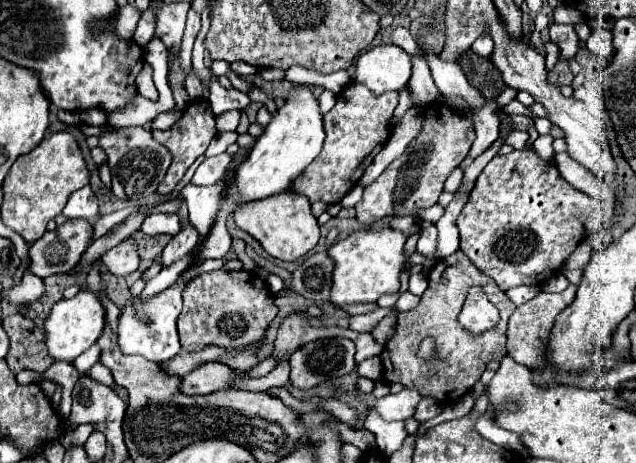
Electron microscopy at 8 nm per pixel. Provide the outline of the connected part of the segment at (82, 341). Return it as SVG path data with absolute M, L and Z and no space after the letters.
M79 290L77 296L69 300L59 300L51 308L51 312L45 318L45 346L47 352L53 360L61 362L73 362L79 354L83 354L89 346L93 346L103 332L103 322L105 322L105 310L89 290Z

